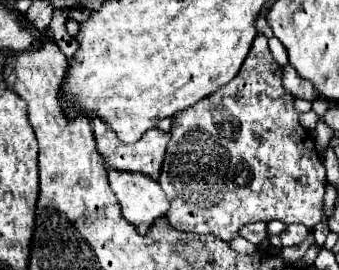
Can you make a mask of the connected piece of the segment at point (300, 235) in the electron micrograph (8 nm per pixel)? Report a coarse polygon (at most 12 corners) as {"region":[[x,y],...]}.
{"region":[[286,225],[280,233],[282,247],[302,243],[310,229]]}

